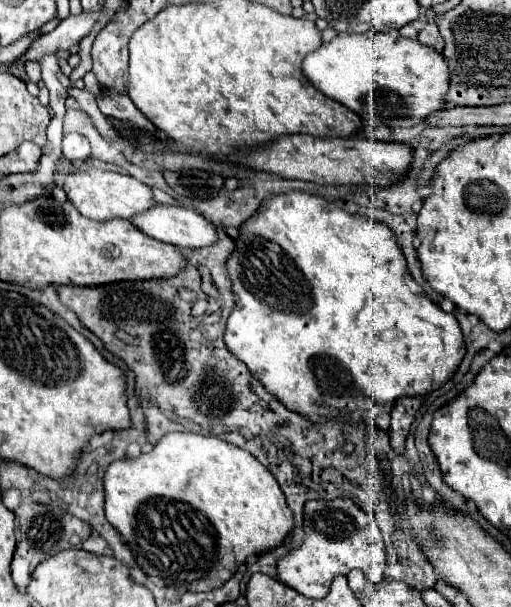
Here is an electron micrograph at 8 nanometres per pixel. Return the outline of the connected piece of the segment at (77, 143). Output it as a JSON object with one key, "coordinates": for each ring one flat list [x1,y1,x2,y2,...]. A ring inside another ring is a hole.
{"coordinates":[[71,132,63,138,63,154,65,158,69,158,71,162,73,160,85,160,89,154,91,154,91,148,89,148,89,140,77,132]]}

